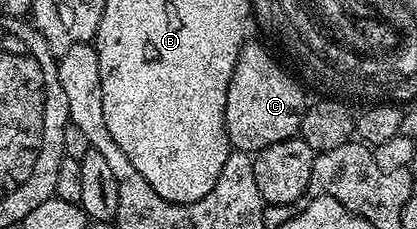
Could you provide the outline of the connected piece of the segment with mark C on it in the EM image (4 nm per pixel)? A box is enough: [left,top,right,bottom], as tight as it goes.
[225,39,307,155]

